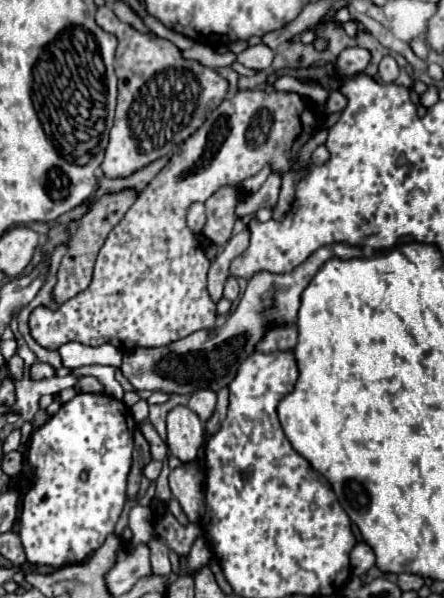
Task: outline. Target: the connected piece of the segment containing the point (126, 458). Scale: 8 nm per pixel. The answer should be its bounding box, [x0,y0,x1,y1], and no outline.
[18,393,136,567]

